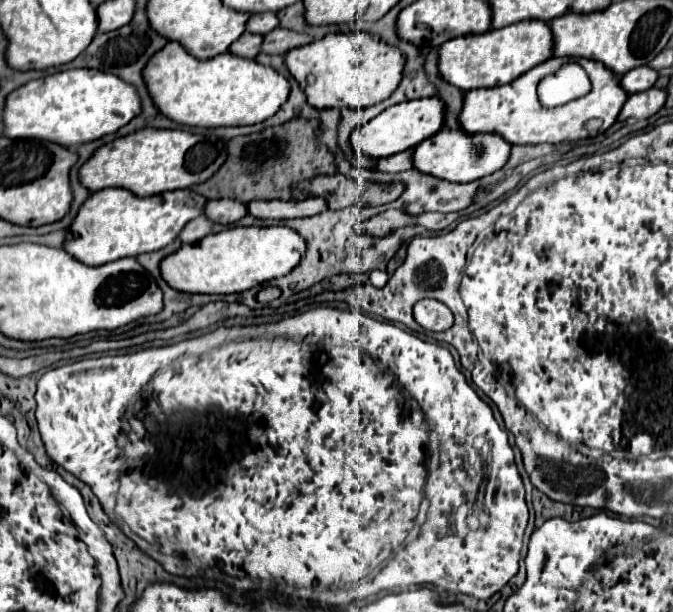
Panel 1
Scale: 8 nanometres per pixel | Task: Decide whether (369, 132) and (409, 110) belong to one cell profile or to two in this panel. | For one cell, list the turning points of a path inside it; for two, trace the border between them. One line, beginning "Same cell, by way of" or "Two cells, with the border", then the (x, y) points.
Same cell, by way of (370, 133)

